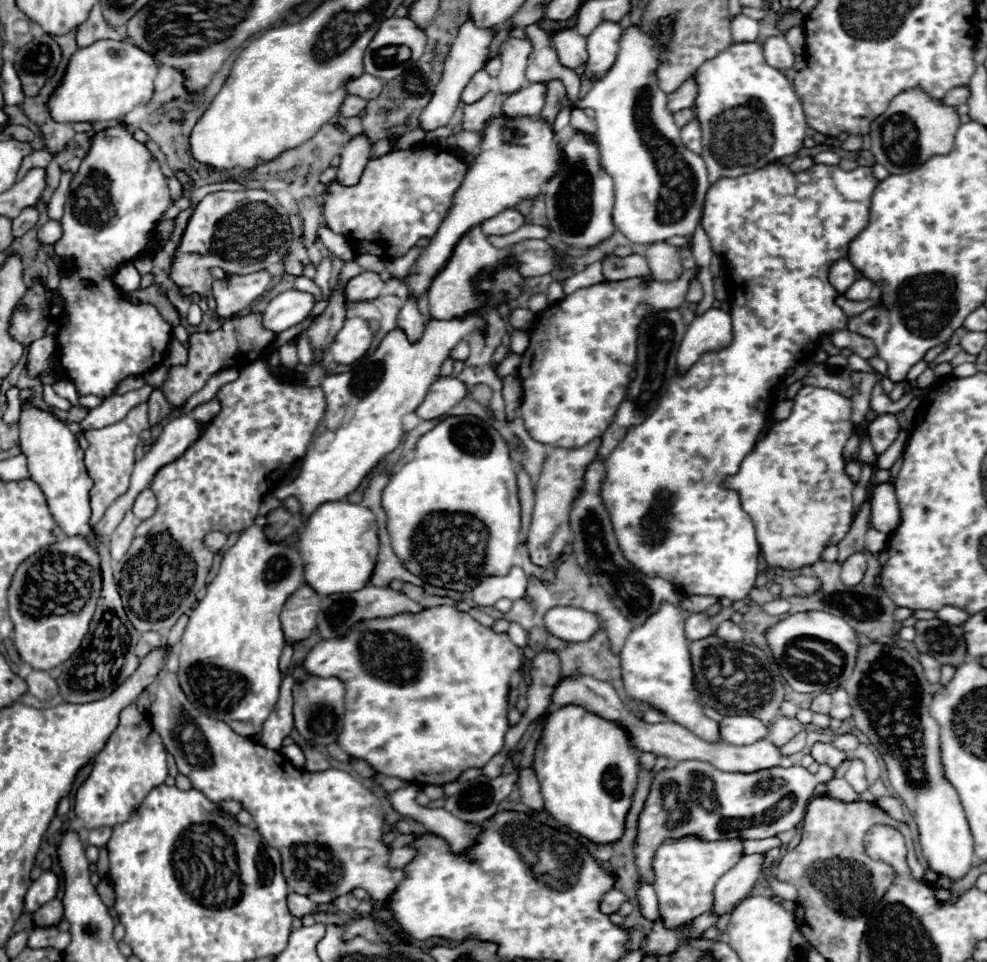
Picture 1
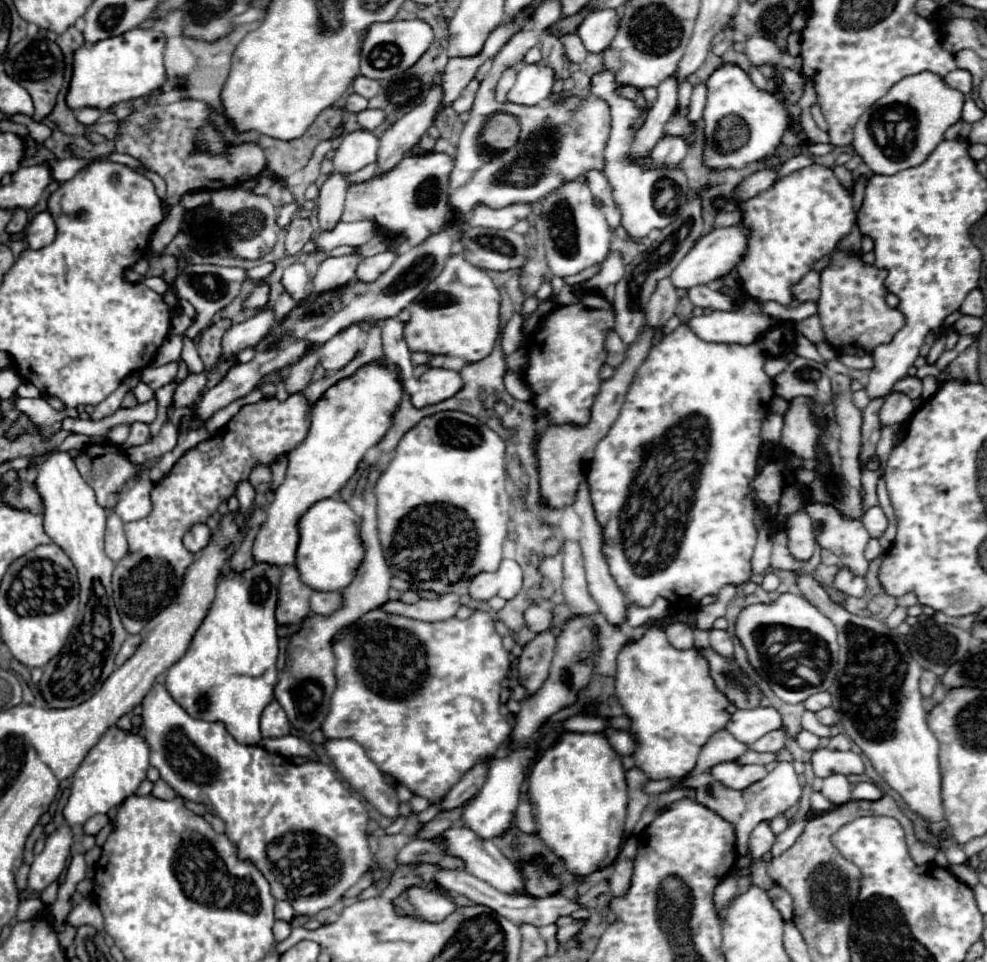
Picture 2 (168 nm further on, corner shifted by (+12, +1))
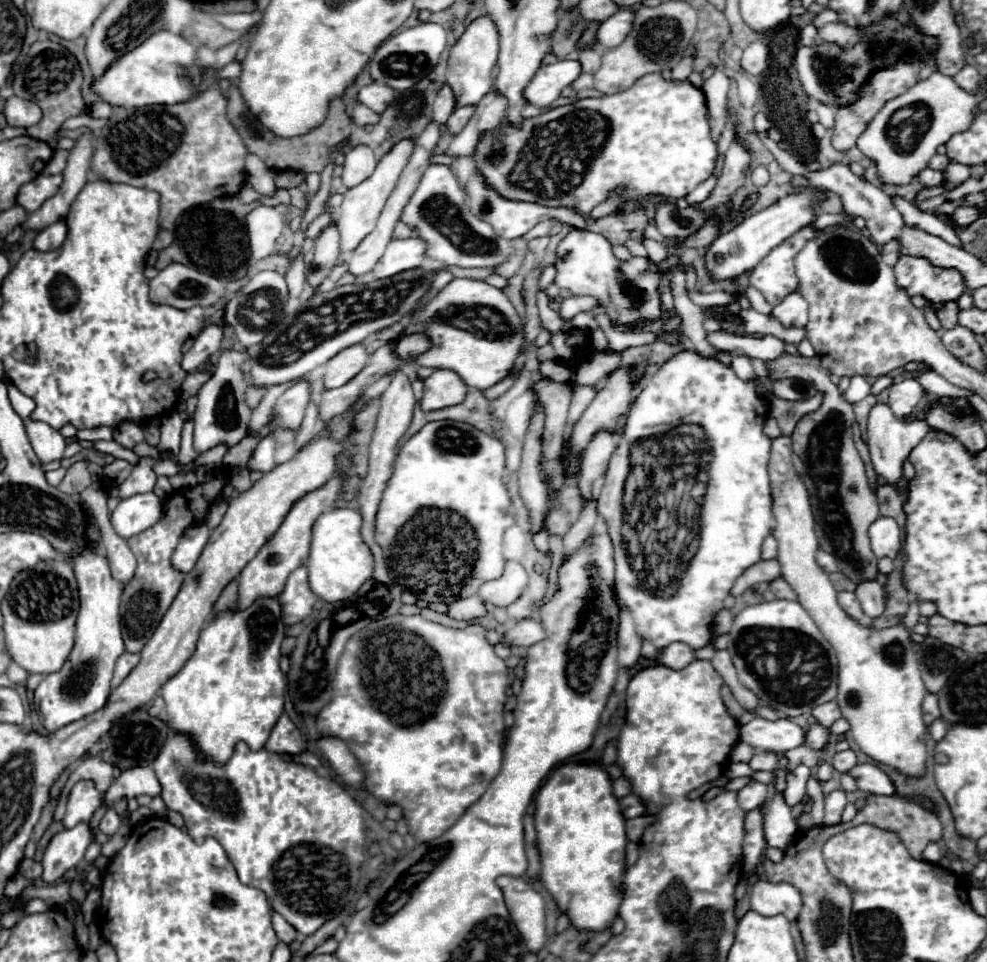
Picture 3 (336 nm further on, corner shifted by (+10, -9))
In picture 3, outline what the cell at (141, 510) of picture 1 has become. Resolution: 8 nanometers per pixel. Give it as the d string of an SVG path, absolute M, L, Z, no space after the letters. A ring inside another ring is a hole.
M148 492L120 500L110 520L118 536L130 538L154 526L162 518L162 512L164 512L164 502L154 492Z

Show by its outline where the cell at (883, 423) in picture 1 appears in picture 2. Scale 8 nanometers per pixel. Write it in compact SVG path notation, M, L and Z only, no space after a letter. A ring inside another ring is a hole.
M890 394L884 406L880 408L880 426L894 426L908 422L914 412L914 402L906 394Z

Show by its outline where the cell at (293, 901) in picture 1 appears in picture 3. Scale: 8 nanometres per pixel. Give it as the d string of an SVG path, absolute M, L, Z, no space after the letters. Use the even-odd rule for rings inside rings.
M272 912L272 926L274 926L274 930L276 930L276 936L278 936L278 940L280 942L284 942L284 944L290 944L290 942L294 942L296 940L296 930L294 930L294 926L290 926L278 912Z

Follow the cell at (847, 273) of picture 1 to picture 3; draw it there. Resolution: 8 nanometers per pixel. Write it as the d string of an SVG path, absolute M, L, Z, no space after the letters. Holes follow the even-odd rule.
M792 292L780 304L774 306L772 316L786 328L804 328L808 322L808 304L798 292Z

